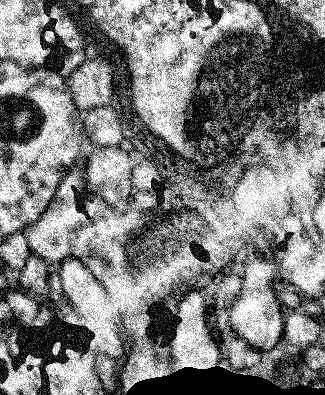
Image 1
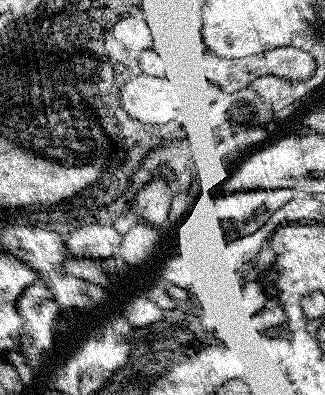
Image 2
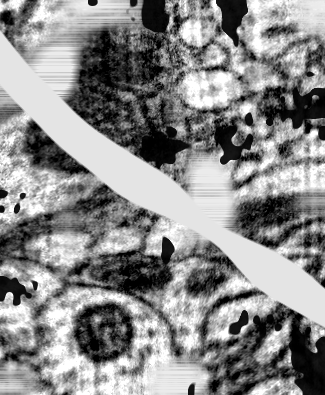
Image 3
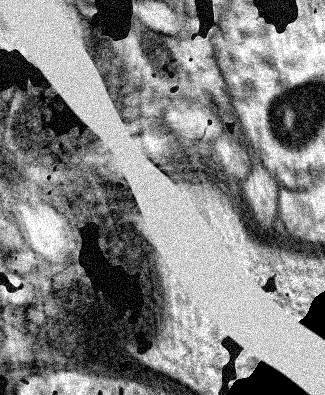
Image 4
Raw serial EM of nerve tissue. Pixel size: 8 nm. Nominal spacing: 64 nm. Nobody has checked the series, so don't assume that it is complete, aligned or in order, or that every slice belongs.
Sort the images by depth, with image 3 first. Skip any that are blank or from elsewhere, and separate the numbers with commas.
3, 2, 4, 1

